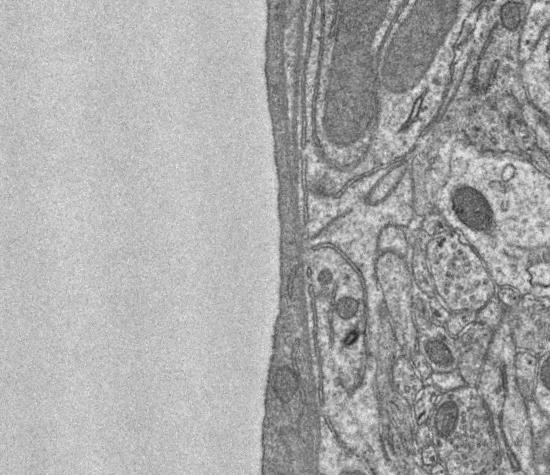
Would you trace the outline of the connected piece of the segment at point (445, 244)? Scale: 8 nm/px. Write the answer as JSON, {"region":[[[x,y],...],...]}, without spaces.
{"region":[[[456,231],[427,238],[426,258],[433,278],[436,297],[454,313],[464,310],[479,311],[495,298],[497,286],[491,279],[484,263]]]}

